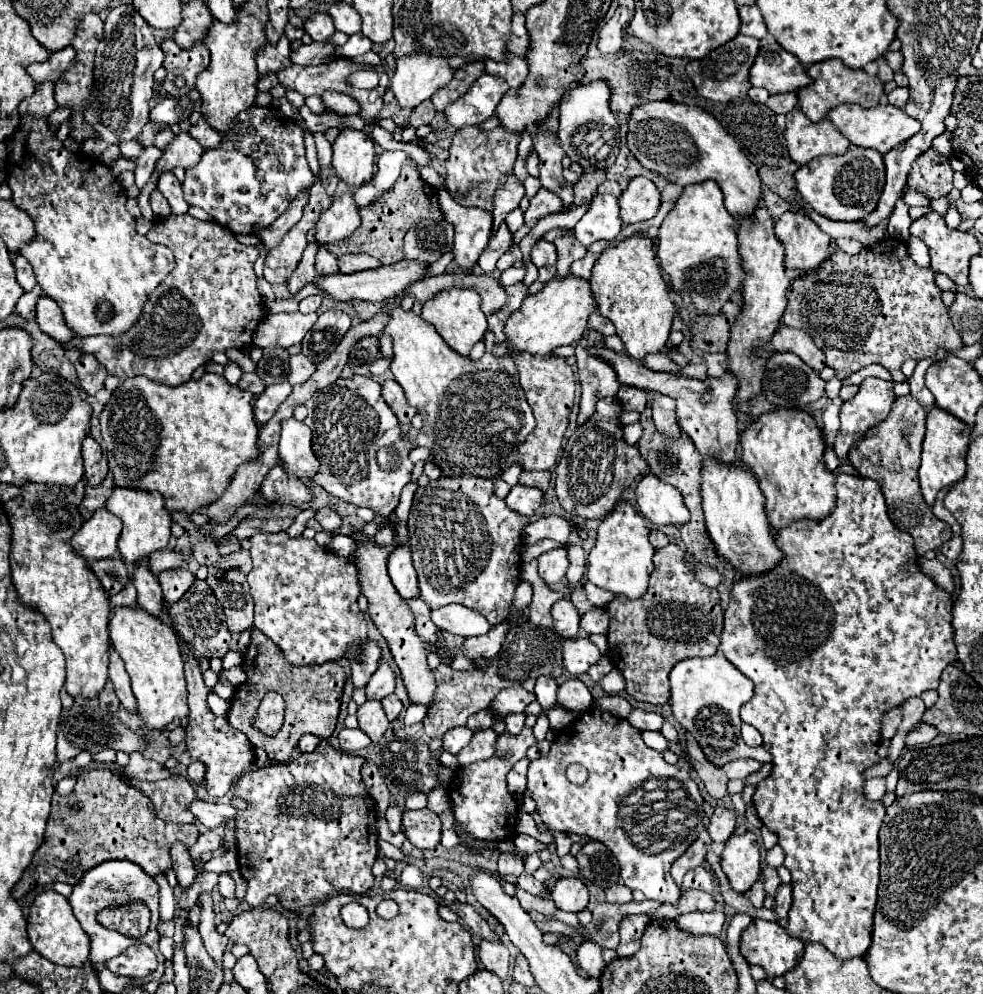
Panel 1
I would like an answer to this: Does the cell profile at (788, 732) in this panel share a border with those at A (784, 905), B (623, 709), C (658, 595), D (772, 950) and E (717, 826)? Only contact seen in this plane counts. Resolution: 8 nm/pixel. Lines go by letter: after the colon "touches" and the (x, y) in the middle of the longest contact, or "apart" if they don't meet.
A: touches (791, 902)
B: apart
C: touches (721, 631)
D: touches (790, 934)
E: apart

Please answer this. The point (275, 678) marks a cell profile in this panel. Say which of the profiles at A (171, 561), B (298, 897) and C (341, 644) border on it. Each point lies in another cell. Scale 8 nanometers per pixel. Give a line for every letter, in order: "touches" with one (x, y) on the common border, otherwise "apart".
A: apart
B: touches (277, 762)
C: touches (284, 653)

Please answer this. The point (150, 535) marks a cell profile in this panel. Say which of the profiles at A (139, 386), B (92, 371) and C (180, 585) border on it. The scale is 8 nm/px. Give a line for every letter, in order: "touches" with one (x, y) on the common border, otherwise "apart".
A: touches (147, 490)
B: apart
C: apart

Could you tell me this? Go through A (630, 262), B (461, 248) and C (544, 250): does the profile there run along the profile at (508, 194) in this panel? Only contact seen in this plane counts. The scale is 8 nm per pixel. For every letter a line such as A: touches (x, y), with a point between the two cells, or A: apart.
A: apart
B: touches (492, 221)
C: apart

